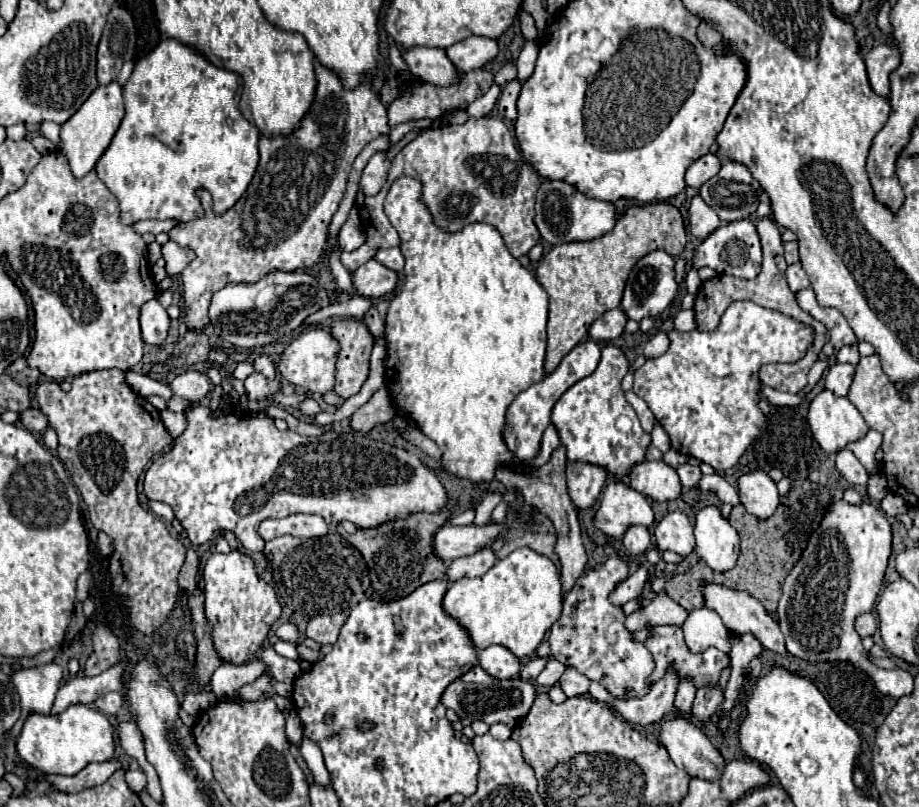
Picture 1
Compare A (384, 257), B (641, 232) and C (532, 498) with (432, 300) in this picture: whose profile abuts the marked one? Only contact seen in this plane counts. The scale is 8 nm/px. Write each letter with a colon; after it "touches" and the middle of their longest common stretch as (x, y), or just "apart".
A: touches (403, 258)
B: touches (547, 319)
C: touches (504, 466)

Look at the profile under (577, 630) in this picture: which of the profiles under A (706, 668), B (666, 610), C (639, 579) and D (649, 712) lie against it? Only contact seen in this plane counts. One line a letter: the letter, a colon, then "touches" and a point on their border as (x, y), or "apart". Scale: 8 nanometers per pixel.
A: touches (653, 660)
B: touches (625, 625)
C: touches (613, 591)
D: touches (619, 698)

